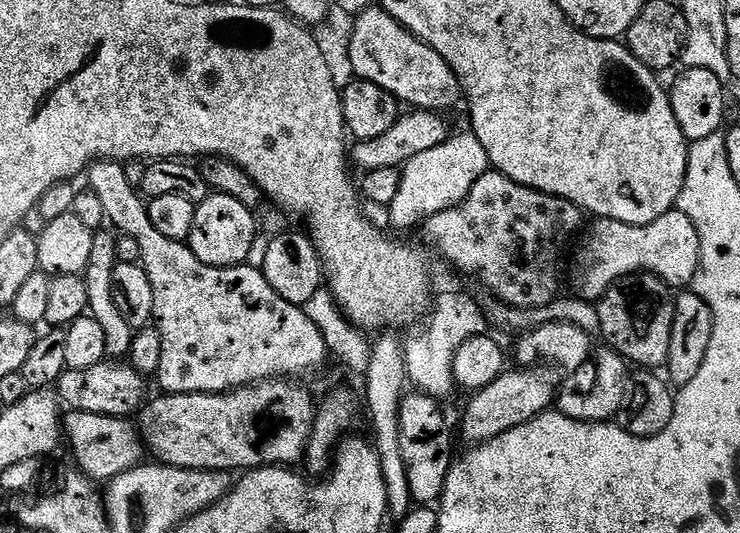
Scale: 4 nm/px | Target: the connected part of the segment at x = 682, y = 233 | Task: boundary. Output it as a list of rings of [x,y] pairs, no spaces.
[[[664,215],[654,222],[634,226],[633,224],[617,224],[600,222],[596,233],[588,240],[588,256],[592,261],[584,268],[583,299],[593,302],[597,293],[606,290],[622,276],[630,276],[638,272],[651,272],[673,289],[692,284],[692,275],[699,262],[698,234],[692,236],[695,228],[688,228],[690,218]]]

